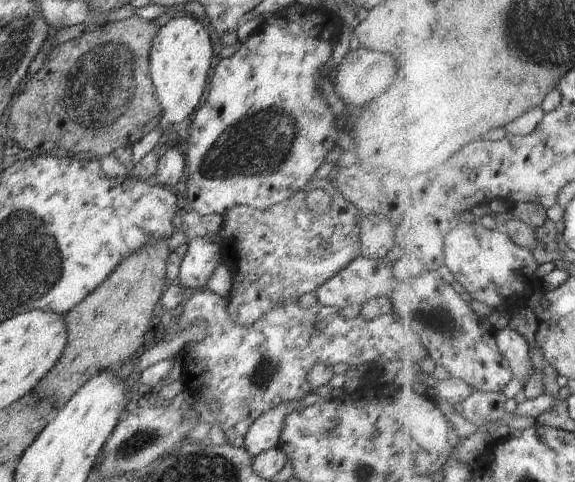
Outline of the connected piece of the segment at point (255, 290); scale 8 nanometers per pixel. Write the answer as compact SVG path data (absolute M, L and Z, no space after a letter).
M314 178L312 182L316 182L316 188L328 192L332 199L326 214L308 211L305 189L264 210L236 205L223 214L219 245L222 263L228 266L231 274L232 291L227 300L228 314L234 324L250 326L275 306L298 301L361 256L361 212L328 178Z

